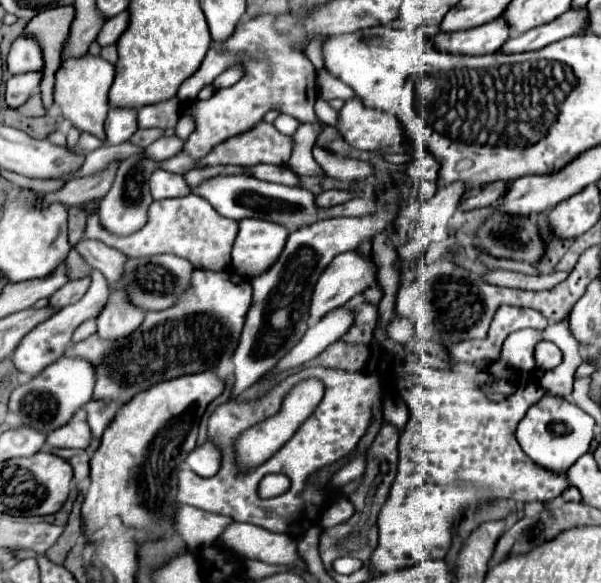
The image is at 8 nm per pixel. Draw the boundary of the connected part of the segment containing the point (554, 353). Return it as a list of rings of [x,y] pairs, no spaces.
[[[541,341],[536,346],[534,357],[536,367],[547,371],[561,364],[563,354],[555,344],[548,341]]]

